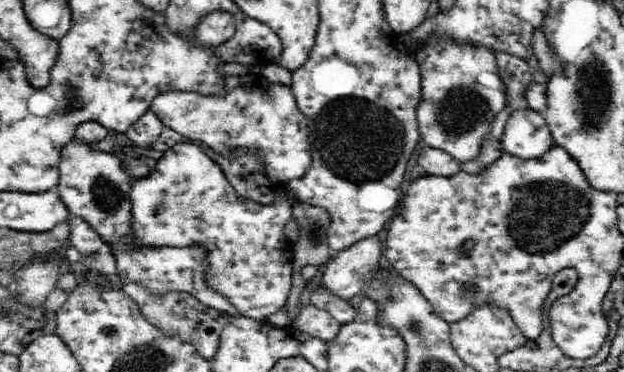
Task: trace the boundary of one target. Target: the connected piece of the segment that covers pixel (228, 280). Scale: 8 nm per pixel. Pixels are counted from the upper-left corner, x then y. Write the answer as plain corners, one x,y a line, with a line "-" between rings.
186,140
174,144
157,161
154,172
136,178
131,188
131,232
122,242
121,248
141,246
201,246
205,248
205,283
222,296
242,316
264,320
276,314
286,304
290,294
293,242
284,236
284,225
293,216
291,200
280,194
272,204
260,204
236,193
222,167
206,154
201,144

